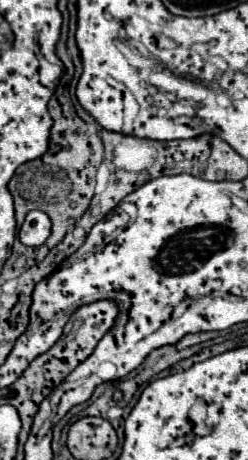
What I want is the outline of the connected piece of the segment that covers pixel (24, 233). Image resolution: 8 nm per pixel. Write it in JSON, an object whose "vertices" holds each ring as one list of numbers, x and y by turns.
{"vertices":[[41,210,29,212,27,218,25,218,25,224,19,230,19,240,25,246,37,248,37,246,43,246,49,236,51,236,49,216,45,216,45,212,41,212]]}

